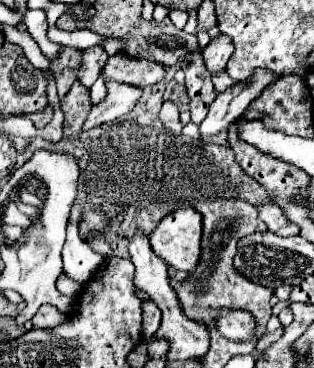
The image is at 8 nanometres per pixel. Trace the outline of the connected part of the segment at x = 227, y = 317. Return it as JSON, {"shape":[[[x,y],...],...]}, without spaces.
{"shape":[[[220,309],[216,317],[216,329],[230,341],[250,341],[256,335],[256,321],[252,313]]]}

